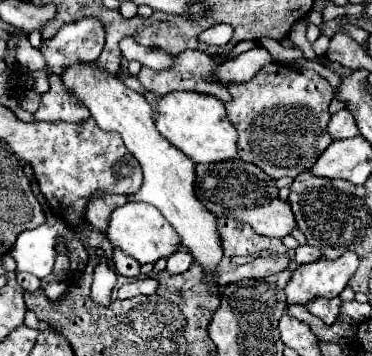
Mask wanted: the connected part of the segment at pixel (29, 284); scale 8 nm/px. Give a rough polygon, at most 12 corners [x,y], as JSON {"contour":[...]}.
{"contour":[[17,273],[16,280],[23,288],[35,291],[40,288],[39,278],[28,273]]}

